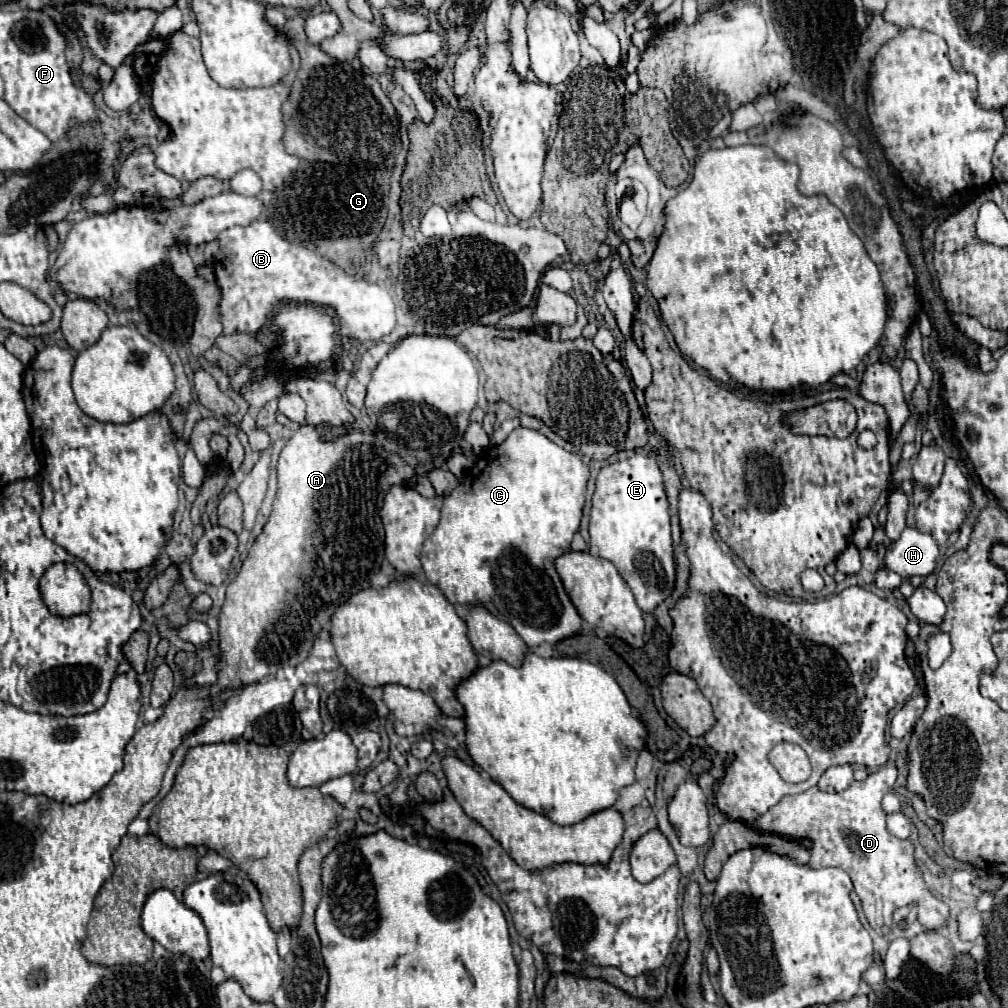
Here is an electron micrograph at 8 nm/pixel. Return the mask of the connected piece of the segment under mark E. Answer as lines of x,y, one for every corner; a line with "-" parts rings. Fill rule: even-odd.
632,454
624,460
604,466
596,476
596,490
592,496
590,510
590,554
610,560
622,578
628,582
636,596
636,604
642,612
654,612
654,608
670,596
674,584
674,556
672,556
672,536
668,518
668,498
664,494
662,472
650,456

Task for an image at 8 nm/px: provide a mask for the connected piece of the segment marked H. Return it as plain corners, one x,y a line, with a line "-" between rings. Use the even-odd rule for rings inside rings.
904,528
900,538
884,552
886,568
902,578
928,576
936,566
936,558
938,544
932,540
932,536
924,536
916,528

